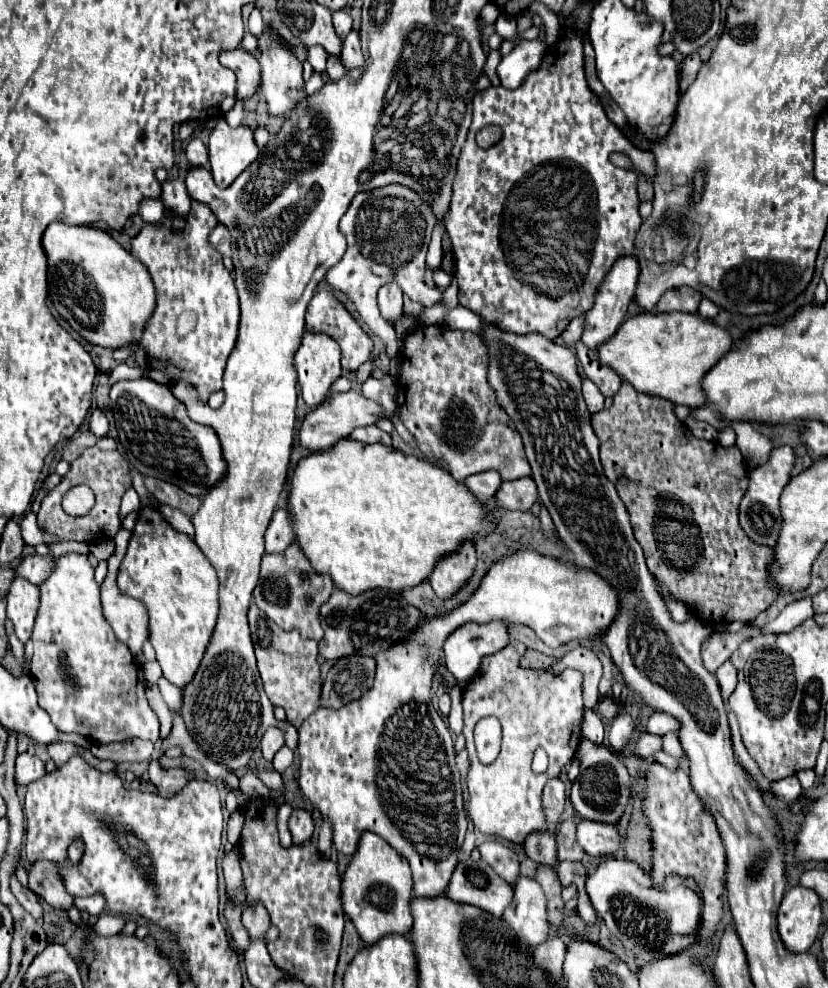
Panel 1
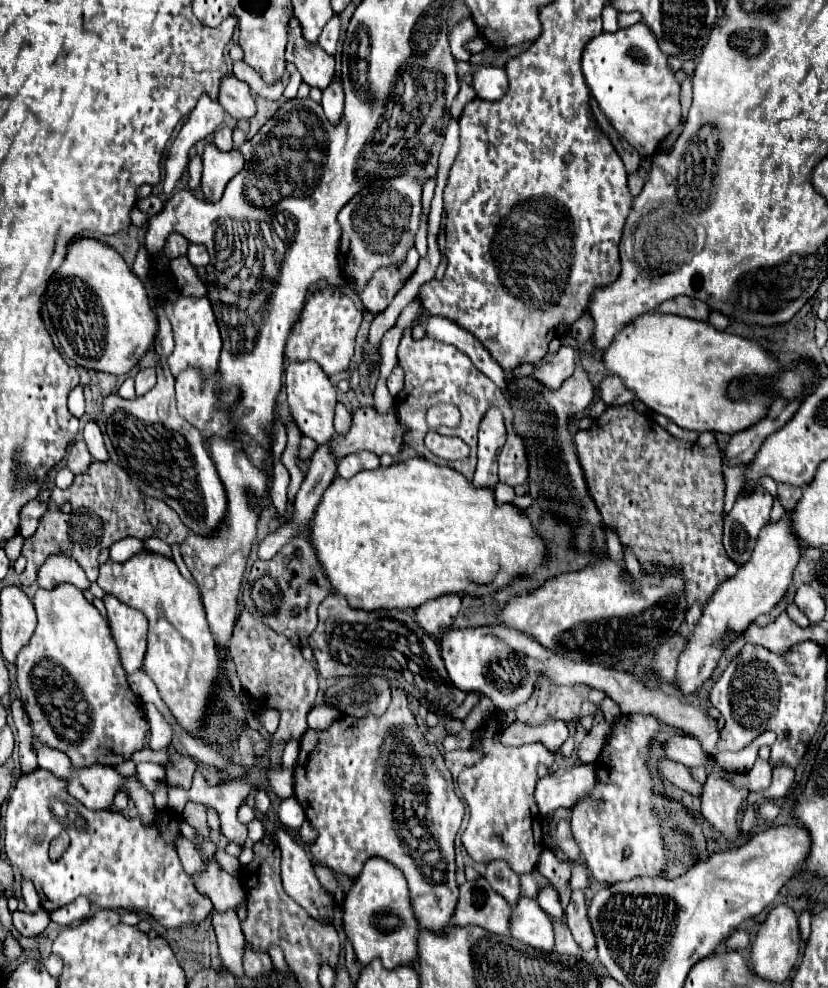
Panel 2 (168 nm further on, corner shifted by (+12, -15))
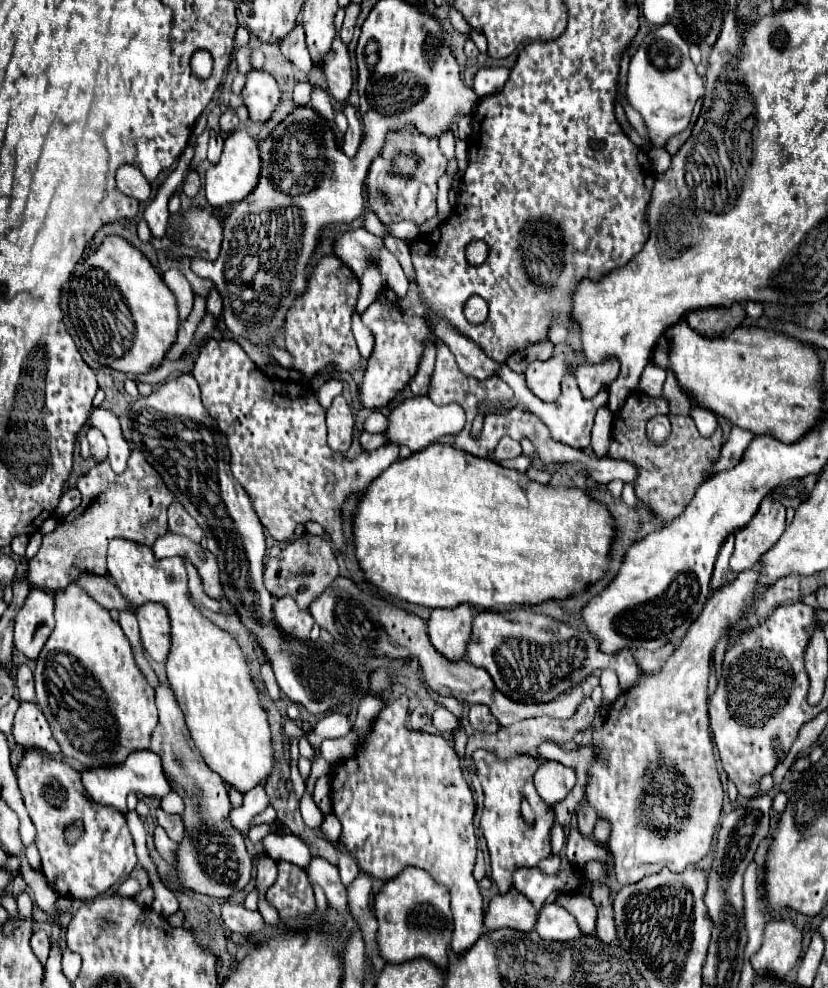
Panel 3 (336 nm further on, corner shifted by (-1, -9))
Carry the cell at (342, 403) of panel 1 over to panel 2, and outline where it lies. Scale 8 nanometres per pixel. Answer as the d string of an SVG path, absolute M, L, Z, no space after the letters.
M358 408L352 412L350 432L346 436L334 436L330 444L338 458L358 450L370 450L376 456L398 456L404 448L404 432L394 408L384 414L376 408Z

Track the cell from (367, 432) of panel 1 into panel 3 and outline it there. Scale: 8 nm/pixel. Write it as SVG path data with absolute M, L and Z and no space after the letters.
M211 340L193 362L191 374L201 388L201 400L207 412L215 418L219 430L227 438L231 452L231 472L241 482L245 492L251 496L255 512L261 524L277 542L287 542L293 538L295 524L305 524L309 520L319 522L333 538L339 550L343 550L343 530L341 530L341 508L343 500L351 492L363 492L371 480L375 480L387 466L399 460L399 446L385 444L371 452L361 452L357 460L349 462L341 453L332 451L327 445L325 410L317 402L315 394L297 382L283 382L265 376L245 354L235 340Z

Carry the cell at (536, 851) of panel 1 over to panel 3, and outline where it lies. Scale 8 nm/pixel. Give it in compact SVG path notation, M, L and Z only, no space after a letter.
M559 894L555 902L571 912L583 934L591 934L595 930L595 906L591 898L577 898L577 894Z

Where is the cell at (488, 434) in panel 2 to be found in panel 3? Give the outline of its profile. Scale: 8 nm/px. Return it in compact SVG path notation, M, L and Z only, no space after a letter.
M503 436L495 448L495 460L509 460L517 458L521 454L521 444L515 442L511 436Z

